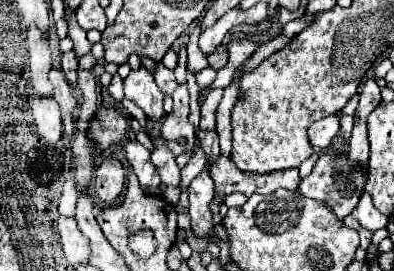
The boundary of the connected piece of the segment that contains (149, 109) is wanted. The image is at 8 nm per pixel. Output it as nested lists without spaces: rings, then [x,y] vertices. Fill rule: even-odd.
[[[144,66],[136,72],[130,72],[130,76],[124,80],[124,96],[132,100],[148,120],[158,122],[164,116],[164,94],[156,88],[154,76]]]

